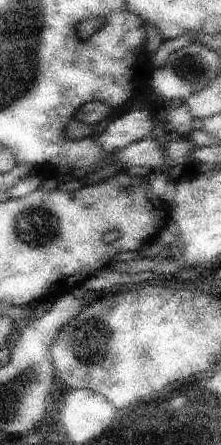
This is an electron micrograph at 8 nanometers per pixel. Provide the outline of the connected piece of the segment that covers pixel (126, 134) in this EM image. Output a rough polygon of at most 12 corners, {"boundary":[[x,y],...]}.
{"boundary":[[125,109],[97,141],[116,154],[151,137],[149,110]]}

